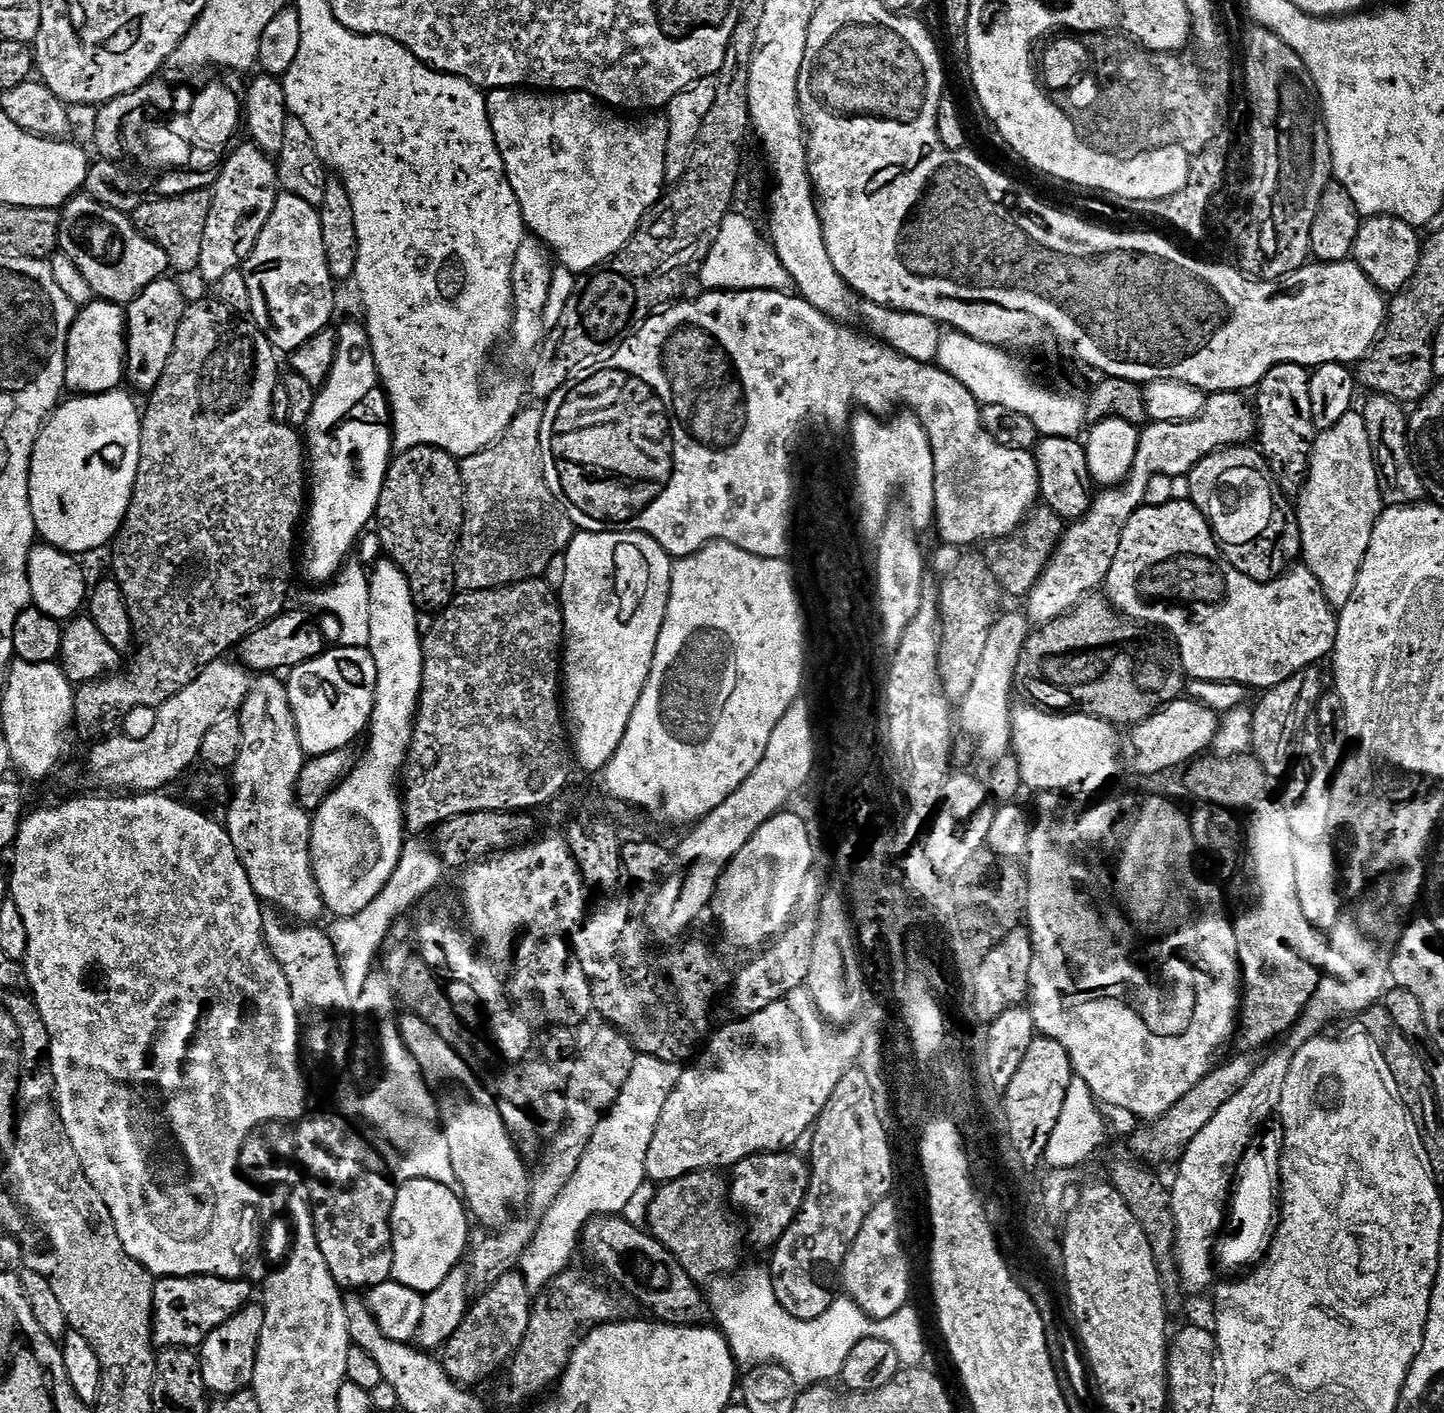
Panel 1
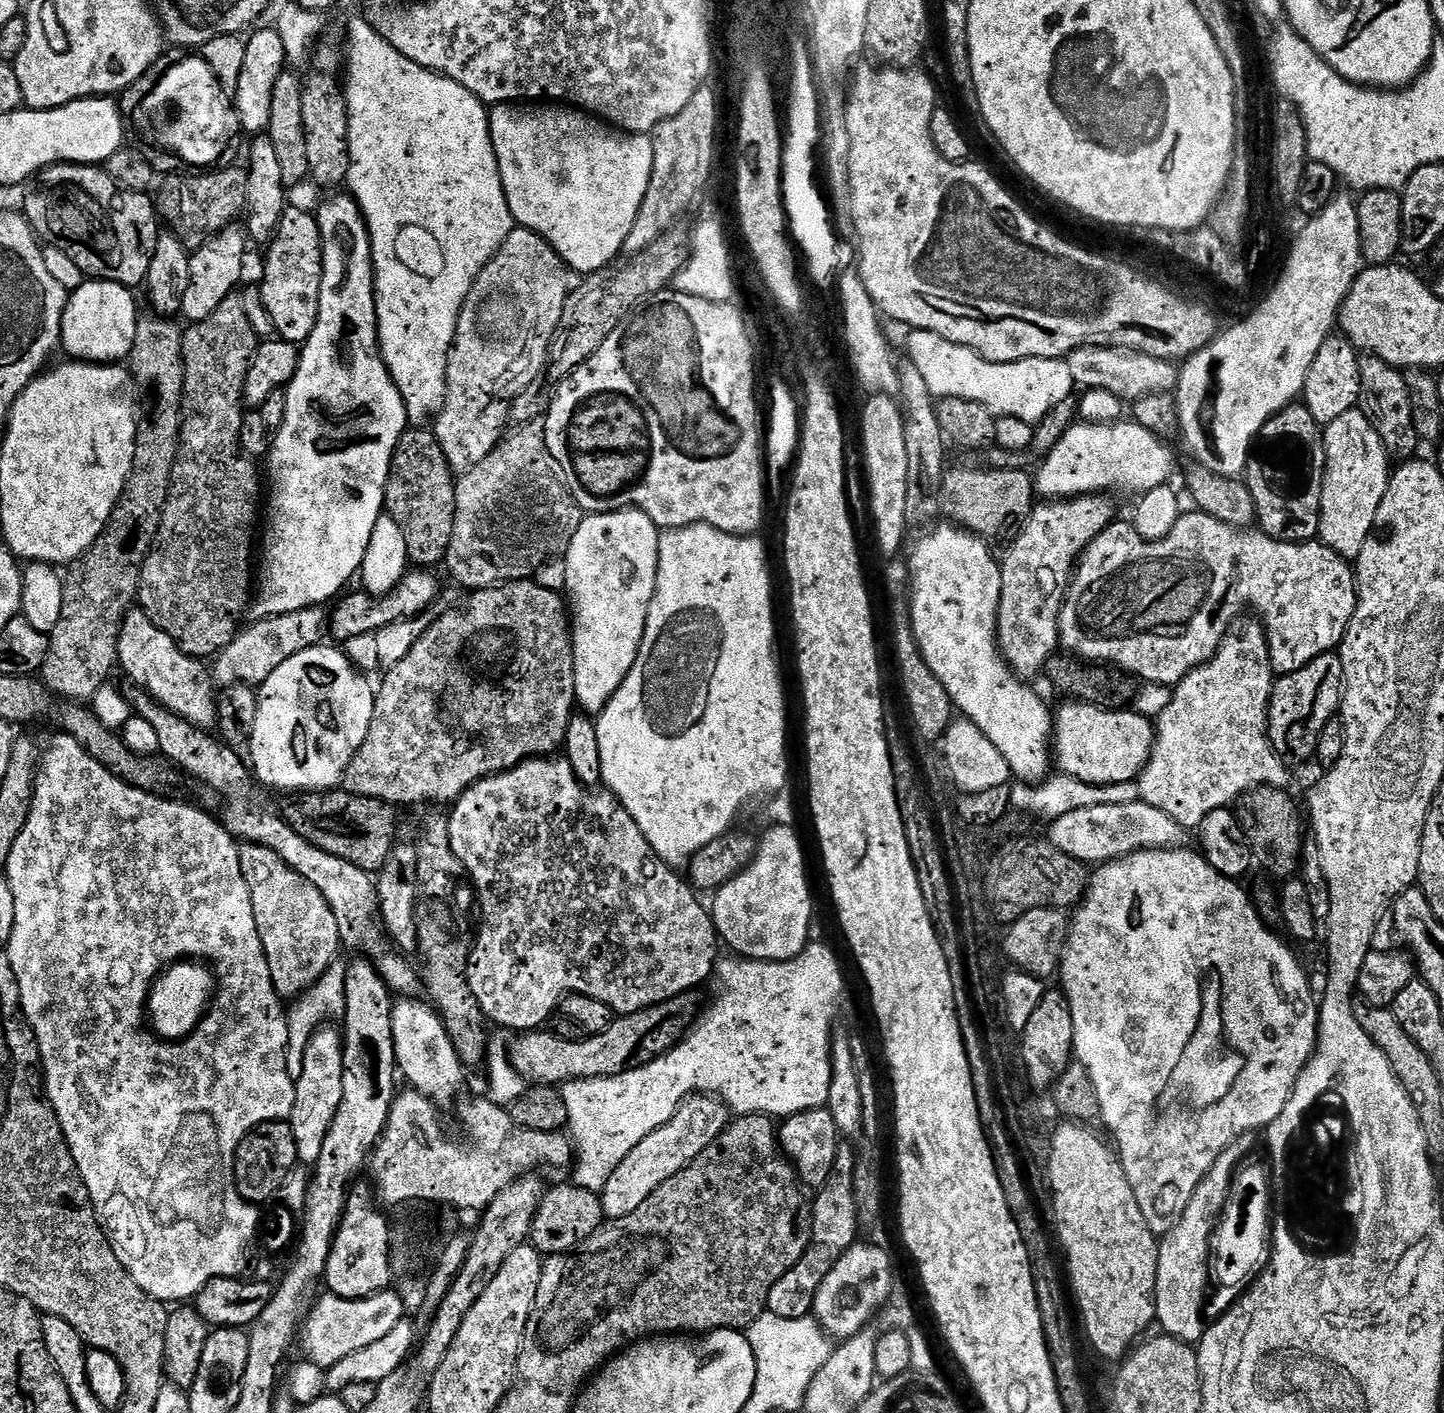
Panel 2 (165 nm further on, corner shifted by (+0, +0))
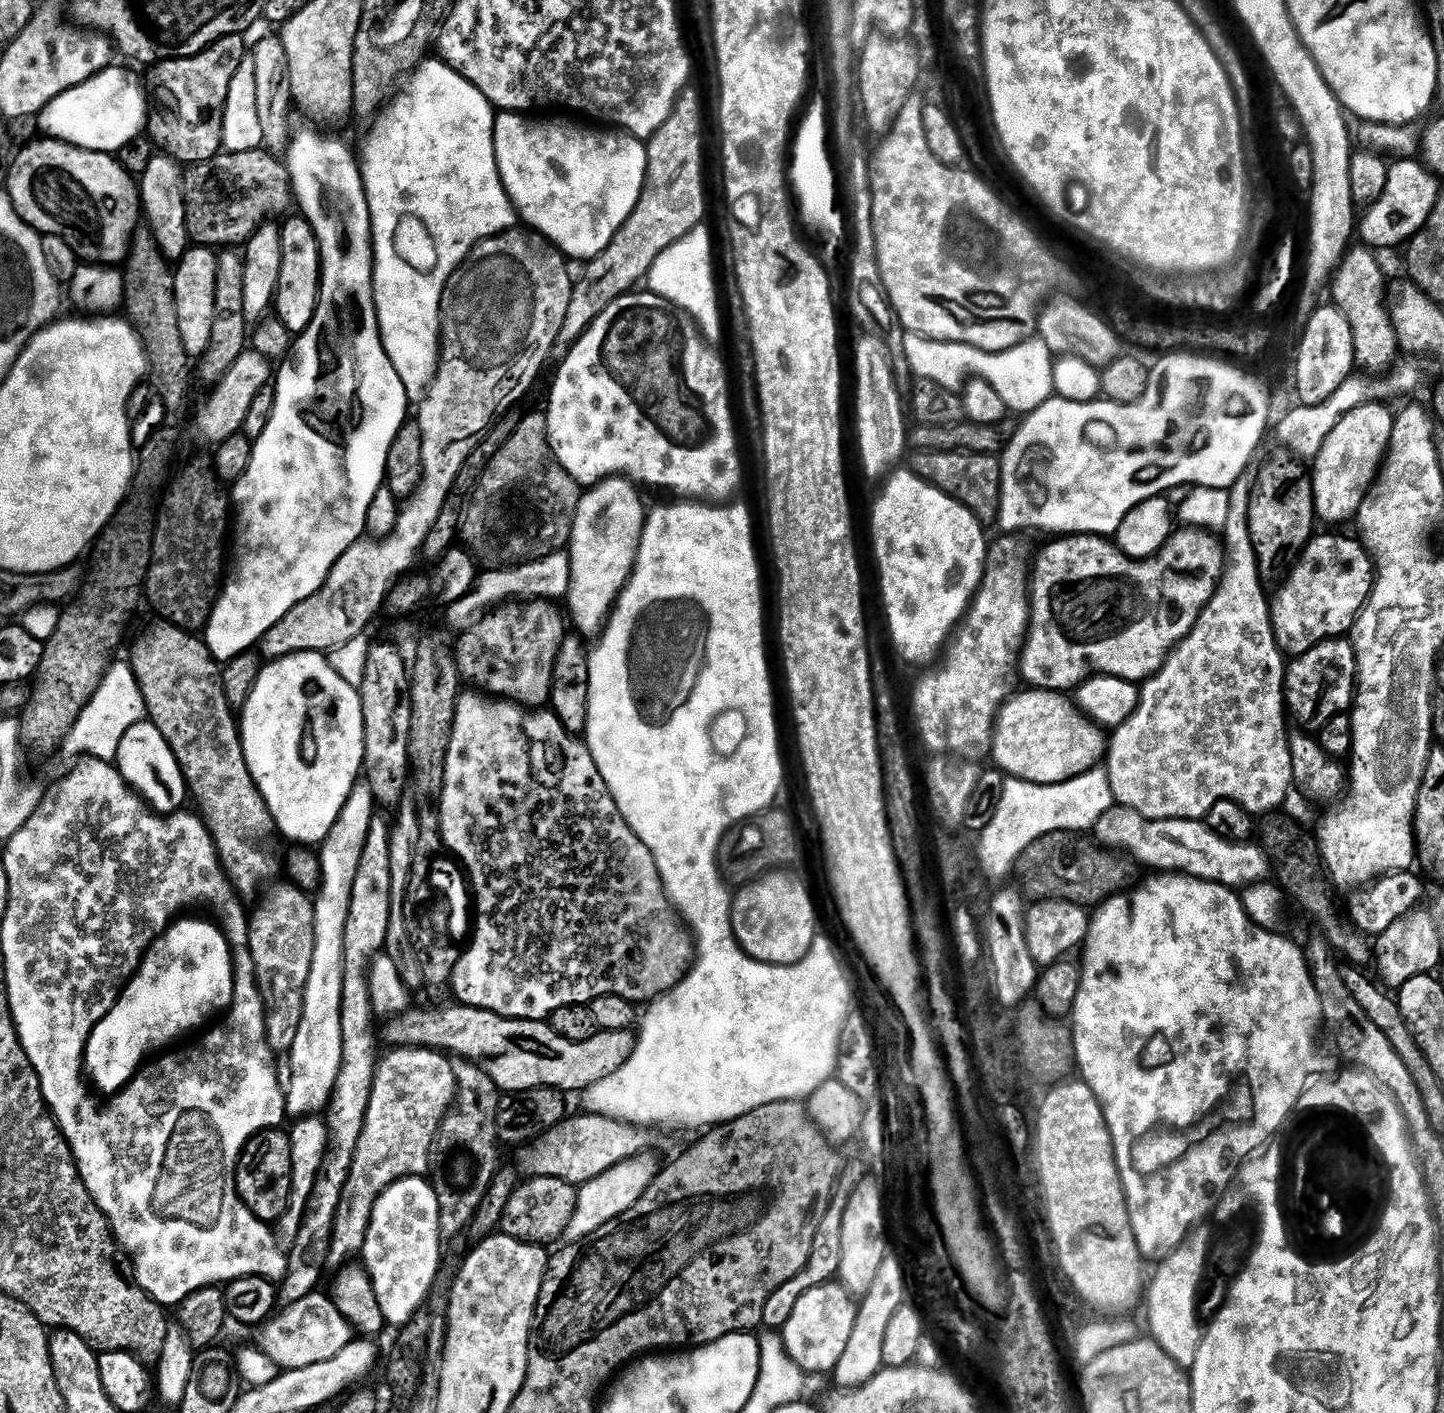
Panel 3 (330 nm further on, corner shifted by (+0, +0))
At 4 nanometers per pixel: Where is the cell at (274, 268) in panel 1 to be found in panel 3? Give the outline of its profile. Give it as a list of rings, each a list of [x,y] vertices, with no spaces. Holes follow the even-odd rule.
[[[296,214],[280,228],[282,242],[282,274],[280,289],[276,292],[274,312],[286,330],[299,334],[307,330],[320,301],[320,243],[311,224],[303,215]]]

